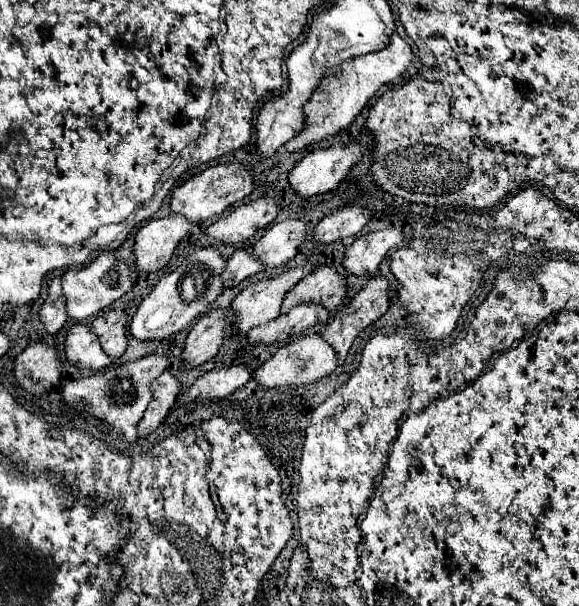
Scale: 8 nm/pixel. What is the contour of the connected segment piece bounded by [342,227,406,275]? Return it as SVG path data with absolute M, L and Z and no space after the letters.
M398 227L366 233L346 249L346 259L342 265L352 275L374 275L378 271L378 263L386 257L386 253L400 247L404 239L404 229Z

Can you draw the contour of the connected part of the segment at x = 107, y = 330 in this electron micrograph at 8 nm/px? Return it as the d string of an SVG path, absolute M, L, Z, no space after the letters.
M110 309L110 311L102 313L100 317L96 317L92 323L92 331L100 337L100 343L110 357L118 359L120 355L124 355L124 351L128 347L124 309Z

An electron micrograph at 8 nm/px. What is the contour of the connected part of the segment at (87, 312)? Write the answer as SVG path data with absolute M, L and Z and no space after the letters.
M102 253L98 255L90 265L82 269L68 269L62 277L62 289L66 295L66 311L72 319L86 319L92 315L98 315L102 309L112 305L116 299L120 299L124 293L128 293L138 279L138 269L132 261L118 259L114 253Z

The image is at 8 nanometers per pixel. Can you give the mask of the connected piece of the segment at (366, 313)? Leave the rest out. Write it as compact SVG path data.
M376 275L376 277L372 277L372 279L366 283L364 289L360 289L360 291L354 295L354 299L352 299L348 305L344 305L344 307L336 313L336 317L320 331L320 335L336 349L340 363L344 363L344 359L346 359L346 355L348 355L348 349L352 347L352 341L356 339L356 335L358 335L360 331L364 331L368 325L372 325L380 315L384 315L384 313L388 311L390 299L392 299L390 281L388 281L386 277L382 277L382 275Z

